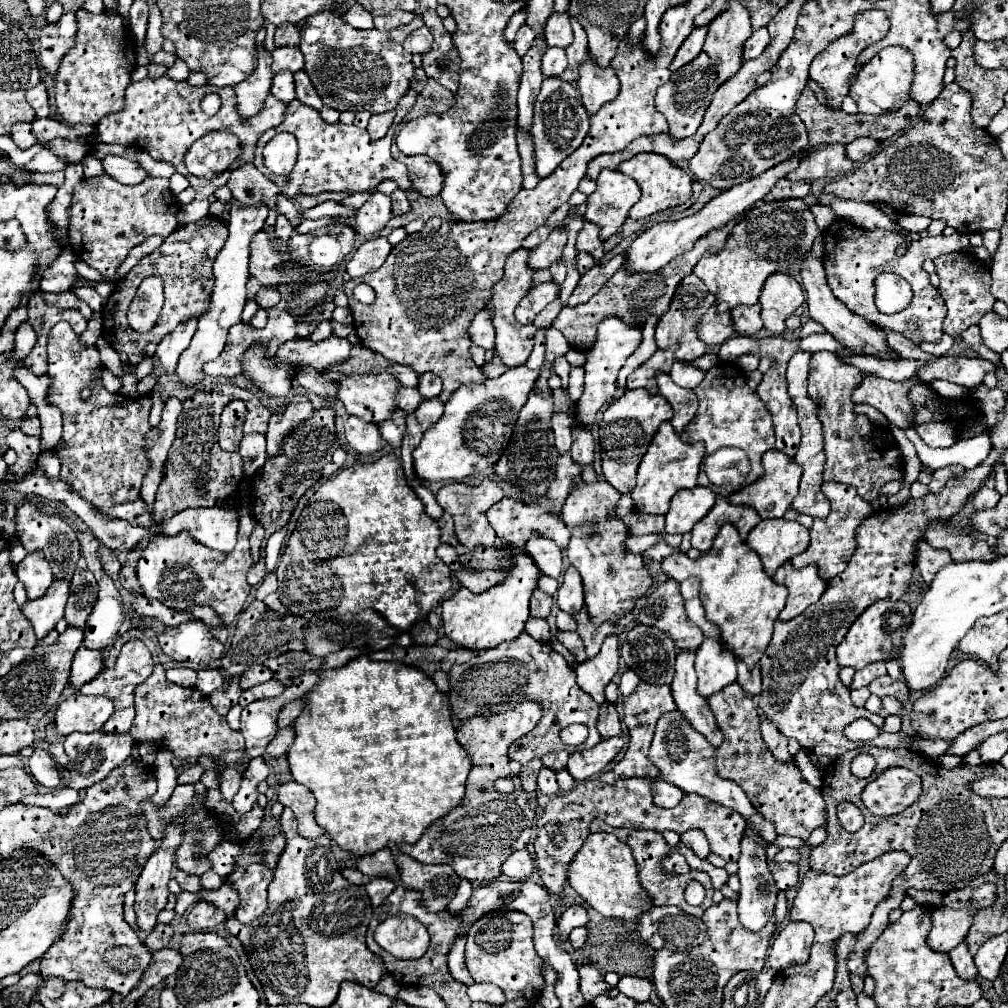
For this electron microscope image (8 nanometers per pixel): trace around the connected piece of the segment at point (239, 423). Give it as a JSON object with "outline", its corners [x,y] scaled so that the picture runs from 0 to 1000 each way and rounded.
{"outline":[[[229,397],[223,407],[219,409],[219,421],[217,421],[217,442],[225,448],[237,446],[237,438],[241,435],[241,419],[243,419],[243,399],[241,397]]]}

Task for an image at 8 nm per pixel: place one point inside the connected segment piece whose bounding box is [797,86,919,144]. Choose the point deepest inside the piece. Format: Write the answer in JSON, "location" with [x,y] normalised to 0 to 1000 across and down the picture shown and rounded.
{"location":[818,124]}

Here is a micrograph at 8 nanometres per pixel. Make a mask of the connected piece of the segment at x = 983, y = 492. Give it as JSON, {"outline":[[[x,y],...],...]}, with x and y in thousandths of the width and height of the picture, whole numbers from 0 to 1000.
{"outline":[[[979,474],[975,484],[967,490],[965,502],[967,502],[967,506],[979,506],[979,504],[985,504],[991,498],[991,494],[993,494],[993,490],[987,486],[987,476]]]}

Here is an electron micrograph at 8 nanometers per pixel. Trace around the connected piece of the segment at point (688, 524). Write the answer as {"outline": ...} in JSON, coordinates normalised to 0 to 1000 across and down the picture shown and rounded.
{"outline":[[[686,484],[676,486],[666,496],[666,504],[662,508],[662,530],[680,530],[686,528],[688,522],[701,512],[703,504],[709,500],[709,488],[705,484]]]}

